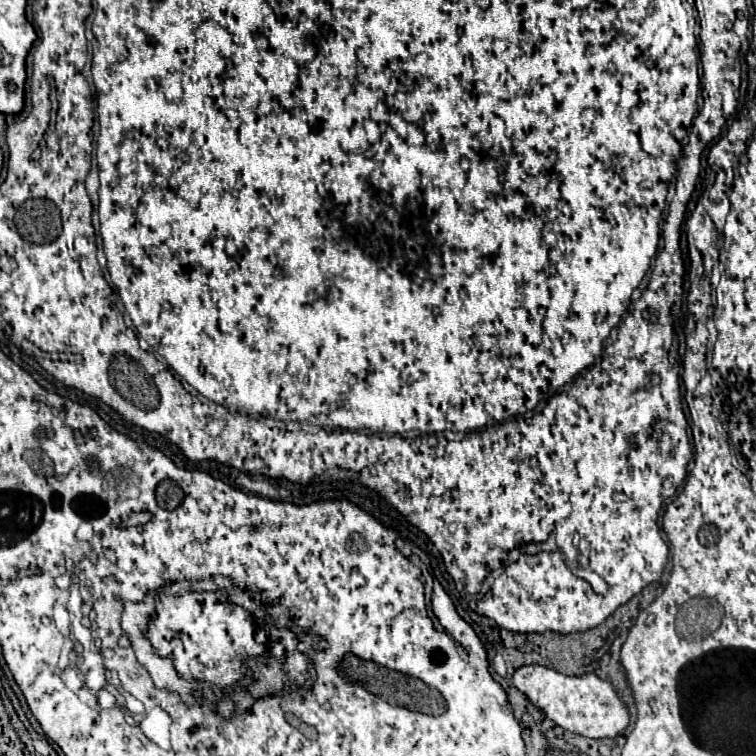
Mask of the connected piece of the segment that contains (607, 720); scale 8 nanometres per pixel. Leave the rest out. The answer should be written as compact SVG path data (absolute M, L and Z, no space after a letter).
M526 665L514 671L512 683L518 691L522 691L528 697L528 701L536 709L540 709L548 719L552 719L566 731L590 739L604 739L604 737L616 737L628 725L626 705L618 699L614 687L608 681L596 677L594 673L582 677L566 677L542 665Z

